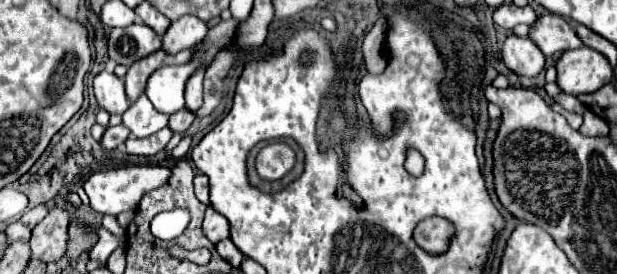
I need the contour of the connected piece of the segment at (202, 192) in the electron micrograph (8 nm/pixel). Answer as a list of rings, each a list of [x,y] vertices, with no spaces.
[[[198,173],[198,175],[194,177],[194,189],[196,189],[196,197],[198,197],[202,203],[208,205],[208,177],[206,177],[206,175]]]

